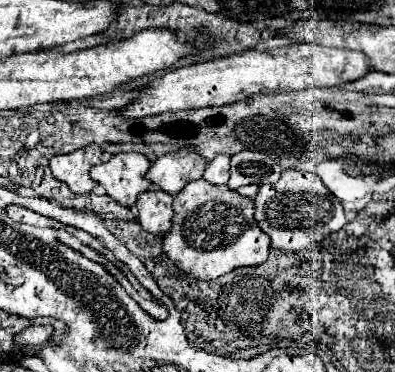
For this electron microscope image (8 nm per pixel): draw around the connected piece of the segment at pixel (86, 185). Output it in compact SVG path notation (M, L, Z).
M87 144L85 148L79 148L75 152L53 156L49 160L49 166L57 180L65 182L73 192L83 194L83 192L91 192L97 186L97 182L91 180L89 170L91 166L101 162L101 154L103 150L97 144Z

